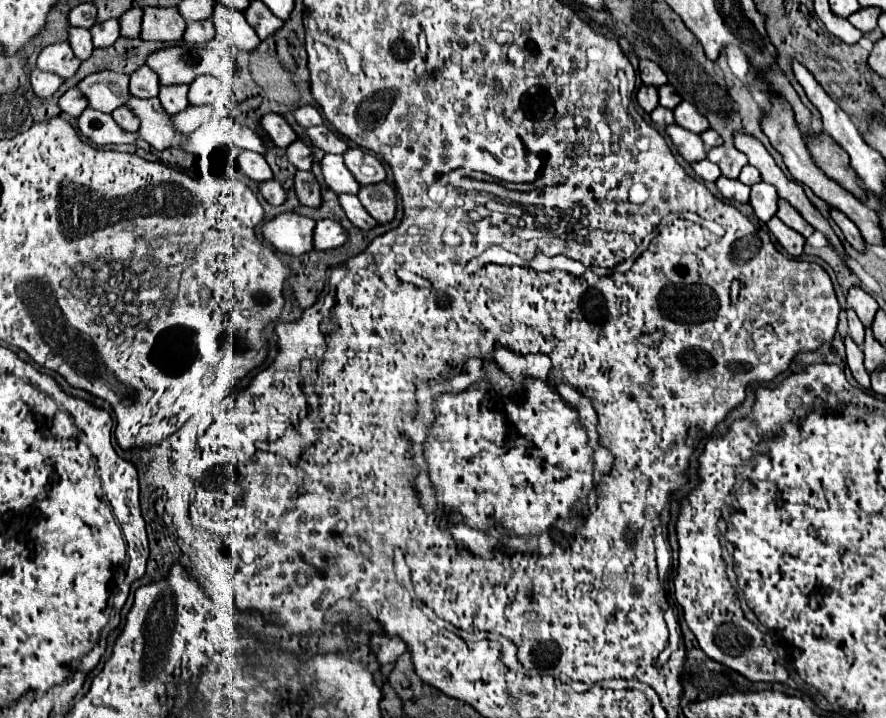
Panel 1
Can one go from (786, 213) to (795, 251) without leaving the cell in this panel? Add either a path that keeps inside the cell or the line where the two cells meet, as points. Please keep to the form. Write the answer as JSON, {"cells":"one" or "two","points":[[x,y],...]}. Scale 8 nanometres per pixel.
{"cells":"two","points":[[777,216],[786,225],[788,225],[790,229],[793,229],[794,231],[801,233],[805,237],[805,240]]}

